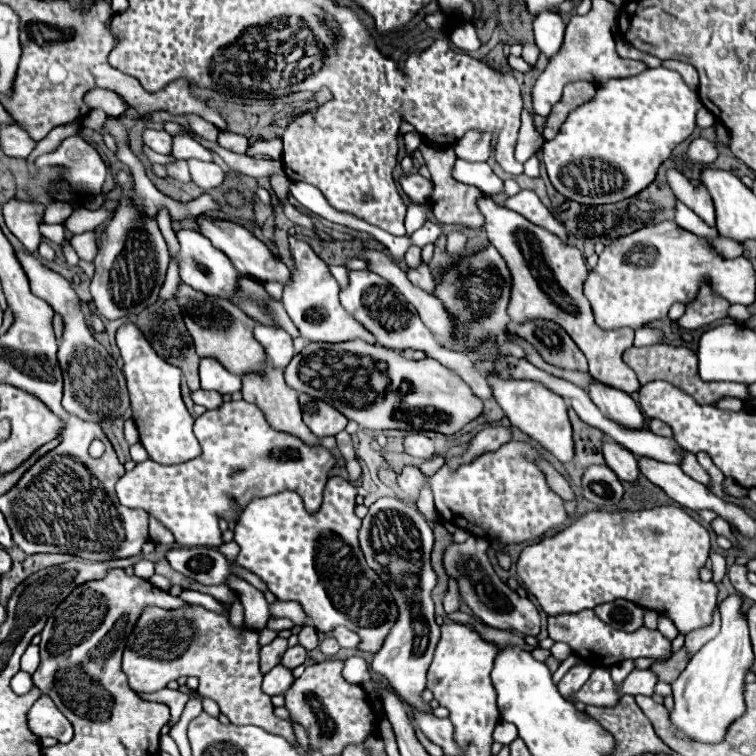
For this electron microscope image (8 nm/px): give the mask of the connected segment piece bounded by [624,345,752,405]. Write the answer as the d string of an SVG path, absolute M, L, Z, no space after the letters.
M650 345L650 347L630 347L626 353L624 353L624 361L634 369L634 373L638 375L638 381L642 385L650 383L650 381L668 381L672 385L676 385L678 389L686 391L688 395L692 395L700 405L704 403L710 403L710 405L716 405L718 399L724 399L724 397L736 397L740 401L748 401L752 399L750 391L748 391L748 385L744 383L706 383L700 379L698 375L698 359L696 355L686 349L686 347L672 347L672 345Z

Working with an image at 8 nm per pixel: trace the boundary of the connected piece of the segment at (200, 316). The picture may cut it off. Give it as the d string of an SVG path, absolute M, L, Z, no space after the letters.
M180 283L176 291L176 303L182 307L182 317L186 323L186 329L192 337L194 349L200 357L214 357L218 359L228 371L236 375L244 375L250 371L262 371L268 363L266 353L262 351L262 345L254 339L254 325L256 321L250 319L246 313L238 311L236 305L232 305L226 299L218 299L206 293L200 293L192 289L186 283Z

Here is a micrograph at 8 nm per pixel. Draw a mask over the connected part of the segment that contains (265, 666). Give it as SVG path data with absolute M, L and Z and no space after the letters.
M276 637L270 645L260 649L260 671L268 671L272 667L276 667L284 655L284 651L288 649L288 641L282 637Z

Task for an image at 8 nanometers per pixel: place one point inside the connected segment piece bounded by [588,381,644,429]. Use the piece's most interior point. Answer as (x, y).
(616, 404)

